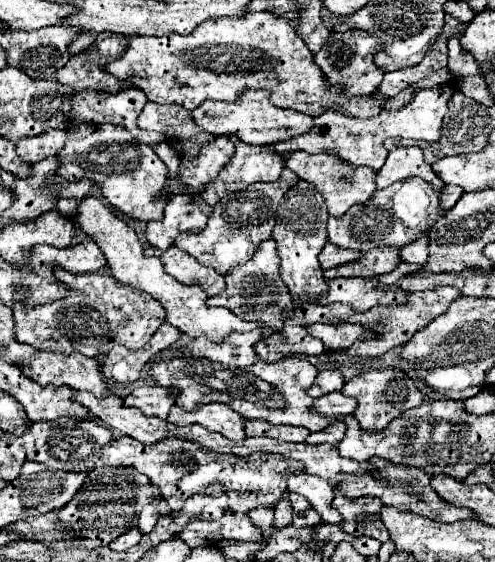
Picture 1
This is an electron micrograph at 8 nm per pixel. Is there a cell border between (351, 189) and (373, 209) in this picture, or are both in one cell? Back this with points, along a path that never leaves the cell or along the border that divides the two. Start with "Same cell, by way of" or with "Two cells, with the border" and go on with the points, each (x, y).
Two cells, with the border (330, 216), (336, 218), (342, 217), (353, 205), (363, 204), (369, 201), (369, 199), (372, 199), (373, 195), (375, 195), (375, 193), (378, 190)

